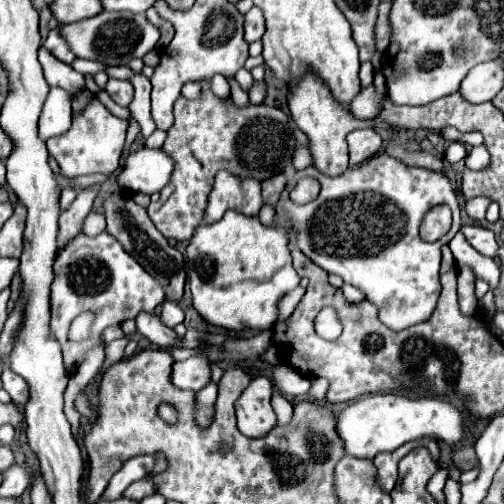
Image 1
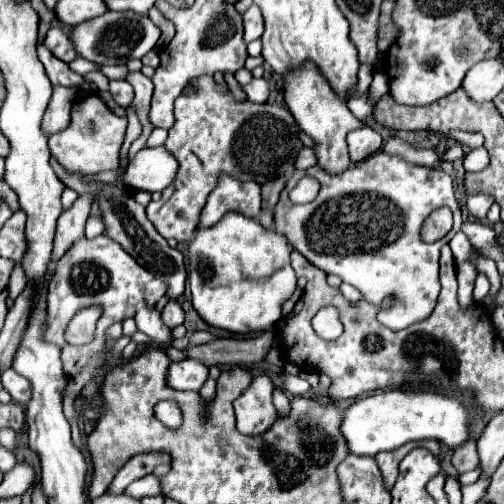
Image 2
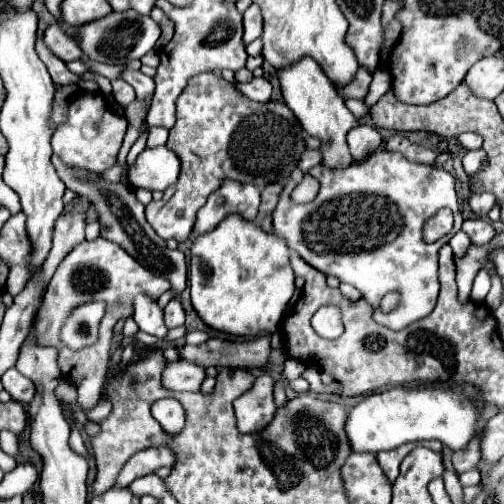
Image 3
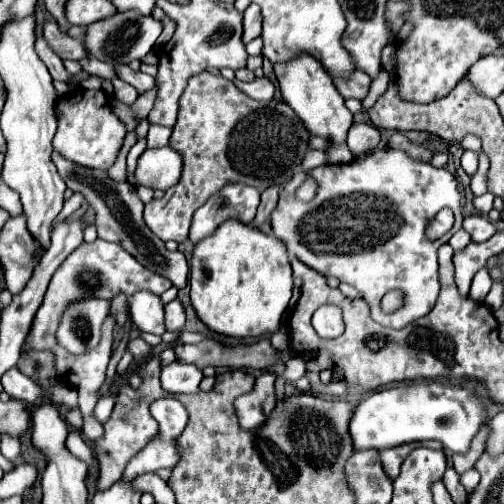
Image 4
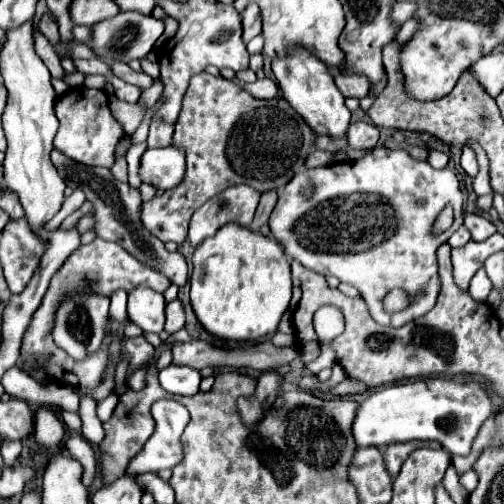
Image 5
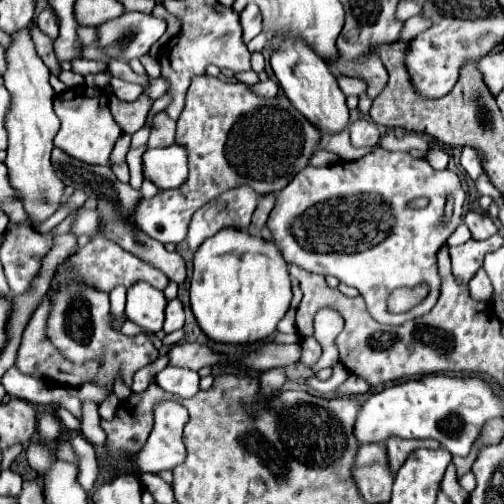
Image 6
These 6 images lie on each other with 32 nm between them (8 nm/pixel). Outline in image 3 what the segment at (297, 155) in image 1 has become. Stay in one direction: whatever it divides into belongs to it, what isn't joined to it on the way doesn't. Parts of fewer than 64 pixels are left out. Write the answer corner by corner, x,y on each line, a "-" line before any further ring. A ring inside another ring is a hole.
306,149
300,158
298,167
306,173
312,167
319,165
321,160
322,156
319,150

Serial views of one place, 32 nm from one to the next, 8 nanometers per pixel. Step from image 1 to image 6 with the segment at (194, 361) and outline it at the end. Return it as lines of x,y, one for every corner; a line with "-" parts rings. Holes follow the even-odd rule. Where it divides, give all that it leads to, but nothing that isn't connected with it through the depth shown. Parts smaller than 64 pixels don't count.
166,366
162,372
156,374
156,384
180,398
192,398
200,388
198,388
200,376
198,372
192,372
188,368
174,368

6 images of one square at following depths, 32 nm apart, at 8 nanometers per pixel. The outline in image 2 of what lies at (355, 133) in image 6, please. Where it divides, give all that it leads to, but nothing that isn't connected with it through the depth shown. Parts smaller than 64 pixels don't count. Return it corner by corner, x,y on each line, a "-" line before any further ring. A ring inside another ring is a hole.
362,126
348,134
348,146
350,146
352,164
356,164
374,154
382,146
382,138
372,126

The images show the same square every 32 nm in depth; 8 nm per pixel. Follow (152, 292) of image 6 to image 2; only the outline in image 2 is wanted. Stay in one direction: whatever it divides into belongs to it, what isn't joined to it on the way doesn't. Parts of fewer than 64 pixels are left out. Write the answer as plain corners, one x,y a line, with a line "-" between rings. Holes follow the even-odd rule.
140,300
136,316
134,316
138,330
154,338
154,342
170,342
170,330
162,322
160,310
156,306
144,306
144,304
146,302

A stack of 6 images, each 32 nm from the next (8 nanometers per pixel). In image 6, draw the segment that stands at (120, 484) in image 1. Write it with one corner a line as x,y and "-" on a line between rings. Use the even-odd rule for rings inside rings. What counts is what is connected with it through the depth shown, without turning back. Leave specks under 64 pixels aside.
168,400
154,410
154,430
136,456
136,468
140,472
162,472
172,470
186,458
182,442
182,428
188,422
184,406

